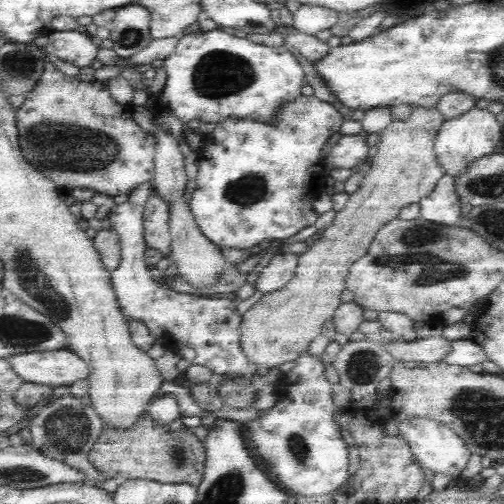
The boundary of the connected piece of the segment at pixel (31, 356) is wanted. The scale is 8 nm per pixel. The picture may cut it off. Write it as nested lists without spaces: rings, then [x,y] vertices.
[[[68,348],[50,352],[26,352],[6,356],[10,367],[25,382],[42,386],[70,386],[78,380],[87,380],[88,367]]]

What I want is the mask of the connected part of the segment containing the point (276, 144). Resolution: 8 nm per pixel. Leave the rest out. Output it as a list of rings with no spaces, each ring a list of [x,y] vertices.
[[[309,92],[282,107],[278,124],[262,124],[256,120],[220,120],[212,132],[203,135],[198,150],[200,162],[195,178],[196,188],[189,201],[202,234],[219,249],[254,251],[273,240],[285,240],[314,225],[319,215],[312,204],[323,191],[328,178],[328,171],[323,168],[322,150],[330,136],[340,131],[346,119],[336,105],[320,101]]]

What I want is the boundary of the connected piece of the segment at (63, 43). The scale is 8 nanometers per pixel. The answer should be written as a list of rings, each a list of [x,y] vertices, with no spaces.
[[[54,31],[48,37],[48,44],[43,46],[44,52],[78,68],[92,65],[100,49],[87,33]]]

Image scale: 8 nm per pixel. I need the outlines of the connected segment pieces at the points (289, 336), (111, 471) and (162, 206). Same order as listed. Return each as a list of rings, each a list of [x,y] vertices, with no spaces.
[[[416,106],[409,116],[406,122],[398,122],[394,119],[394,122],[390,122],[390,125],[379,134],[379,143],[371,155],[371,167],[366,169],[367,176],[362,180],[358,190],[350,194],[346,206],[336,212],[331,225],[322,231],[320,238],[299,256],[298,267],[290,282],[262,296],[241,316],[239,343],[250,363],[271,369],[284,362],[292,362],[308,352],[309,344],[322,332],[324,322],[331,319],[340,306],[340,296],[345,289],[347,273],[351,265],[355,264],[360,257],[365,256],[367,248],[382,226],[386,226],[390,220],[398,217],[402,208],[414,202],[419,203],[422,197],[428,196],[434,190],[436,183],[444,176],[445,172],[441,164],[438,164],[435,152],[436,137],[445,124],[441,110],[436,110],[434,107],[432,110],[426,110],[424,107]]]
[[[142,412],[136,424],[130,428],[112,428],[103,426],[102,432],[87,456],[92,467],[96,468],[108,479],[118,480],[119,483],[128,480],[154,480],[161,484],[190,484],[198,487],[203,480],[205,470],[205,448],[200,439],[194,435],[194,428],[186,426],[181,419],[170,424],[158,424],[148,412]]]
[[[153,192],[144,204],[144,238],[148,248],[158,250],[163,257],[171,254],[169,208],[164,199]]]

